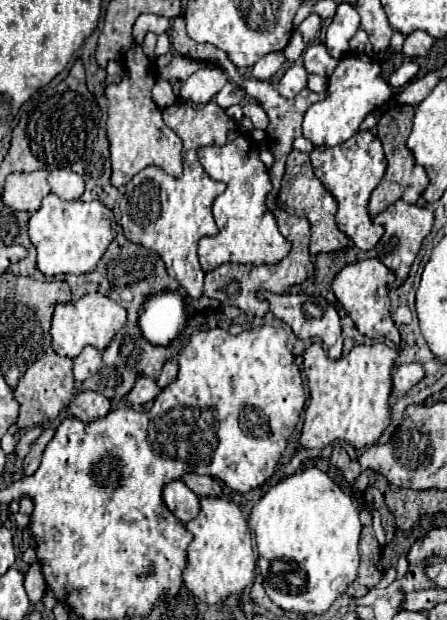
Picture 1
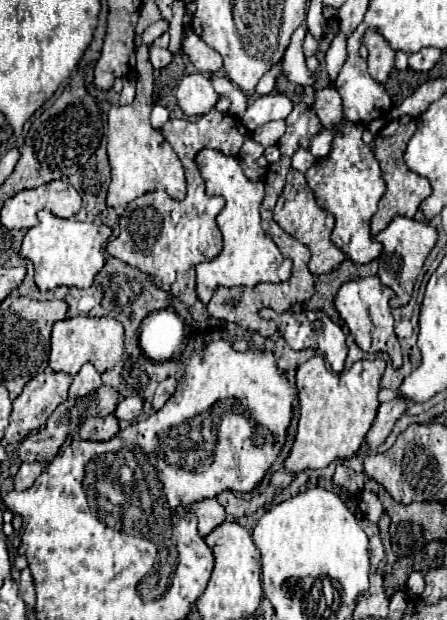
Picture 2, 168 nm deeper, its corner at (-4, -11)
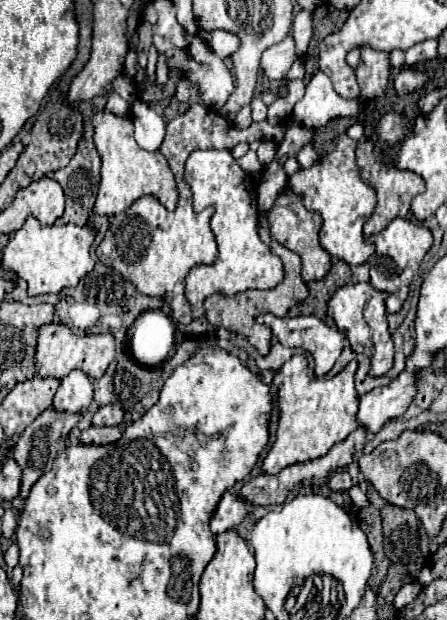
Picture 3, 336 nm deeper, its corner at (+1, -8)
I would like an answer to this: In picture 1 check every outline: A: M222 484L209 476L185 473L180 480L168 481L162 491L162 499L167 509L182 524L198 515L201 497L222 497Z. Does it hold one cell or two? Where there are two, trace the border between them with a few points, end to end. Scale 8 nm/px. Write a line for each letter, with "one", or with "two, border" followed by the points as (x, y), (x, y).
A: two, border (179, 480), (184, 482), (200, 497)

